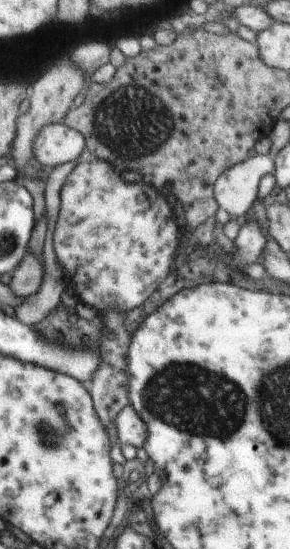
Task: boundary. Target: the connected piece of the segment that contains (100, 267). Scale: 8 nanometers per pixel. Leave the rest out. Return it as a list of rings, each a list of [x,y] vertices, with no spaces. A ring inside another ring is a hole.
[[[93,160],[93,162],[76,163],[70,168],[71,172],[65,176],[61,190],[59,190],[59,212],[57,212],[56,222],[52,230],[52,246],[55,250],[55,258],[57,264],[63,272],[63,283],[67,286],[76,302],[81,304],[89,304],[96,311],[105,310],[105,308],[113,308],[113,310],[137,310],[137,306],[145,306],[145,302],[149,302],[149,298],[153,298],[153,294],[157,294],[157,290],[161,290],[161,282],[165,282],[165,278],[169,278],[169,274],[173,274],[173,262],[177,262],[177,250],[181,250],[181,222],[177,222],[177,210],[173,210],[173,202],[169,202],[169,198],[165,198],[165,194],[161,194],[161,188],[158,186],[149,186],[149,182],[123,182],[119,176],[118,168],[110,165],[103,160]]]

